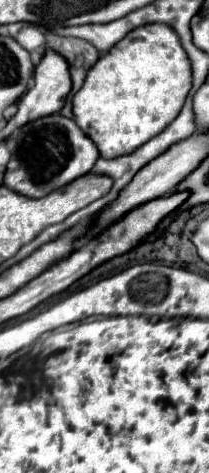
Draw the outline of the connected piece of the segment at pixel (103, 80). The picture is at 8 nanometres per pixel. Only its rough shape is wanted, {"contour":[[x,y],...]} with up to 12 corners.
{"contour":[[165,24],[101,54],[73,96],[101,158],[175,120],[189,58]]}

